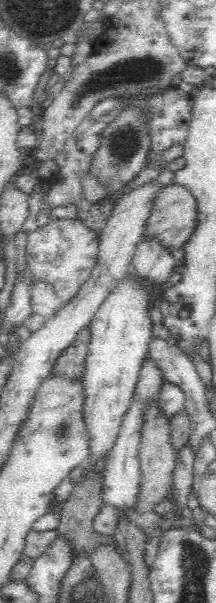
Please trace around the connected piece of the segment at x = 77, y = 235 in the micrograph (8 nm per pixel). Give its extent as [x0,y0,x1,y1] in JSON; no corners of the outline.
[25,217,99,307]

